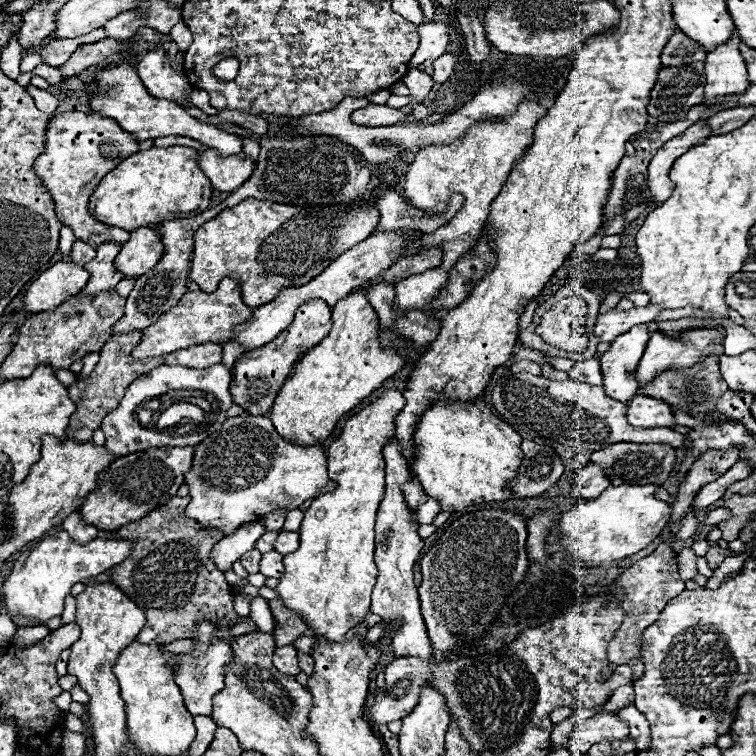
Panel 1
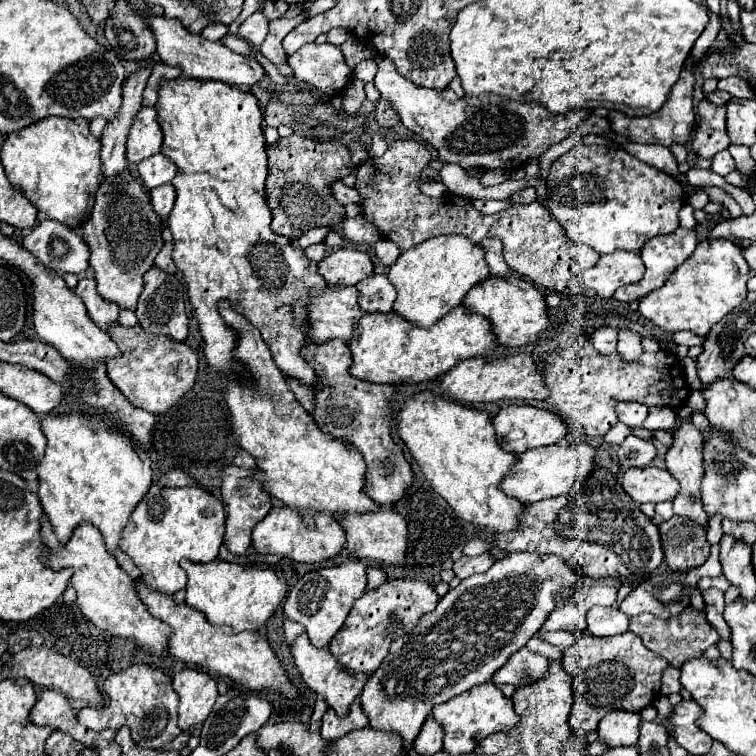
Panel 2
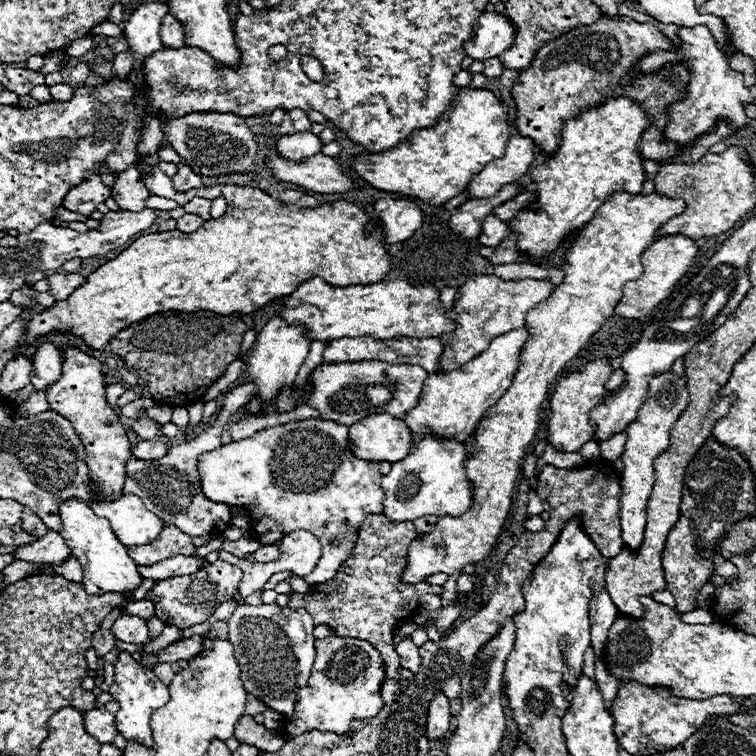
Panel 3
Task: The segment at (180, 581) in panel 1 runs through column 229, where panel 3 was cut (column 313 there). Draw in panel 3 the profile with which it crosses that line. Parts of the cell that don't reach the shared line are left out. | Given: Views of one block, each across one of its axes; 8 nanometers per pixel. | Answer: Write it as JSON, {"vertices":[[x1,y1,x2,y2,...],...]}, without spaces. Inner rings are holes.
{"vertices":[[368,514,358,530,356,546,350,556,338,568,336,576,324,584,312,584,306,594,292,592,288,594,290,608,304,608,316,620,316,626,326,624,332,628,334,636,350,636,368,640,386,660,386,676,400,680,400,656,394,652,392,634,396,626,410,618,418,608,422,594,442,594,442,586,430,586,428,582,420,584,402,584,400,574,406,568,408,546,416,538,414,524,390,524,384,514]]}

